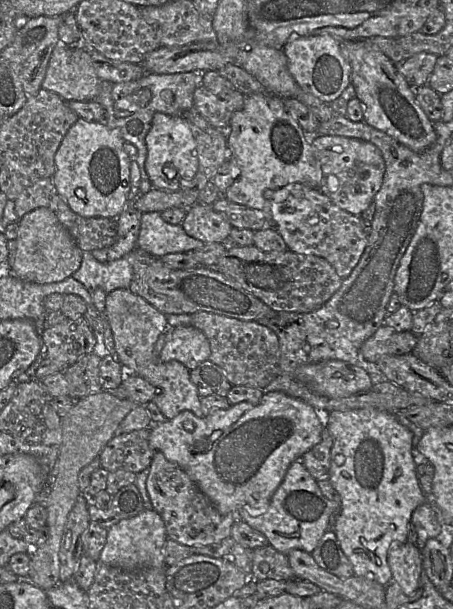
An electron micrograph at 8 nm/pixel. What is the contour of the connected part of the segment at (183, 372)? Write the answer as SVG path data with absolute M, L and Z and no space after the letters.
M129 288L107 293L104 313L113 332L115 357L124 369L141 376L155 387L153 401L164 416L171 419L182 411L191 411L197 417L204 417L200 396L190 379L190 370L177 360L161 362L154 354L155 343L168 328L167 316Z

